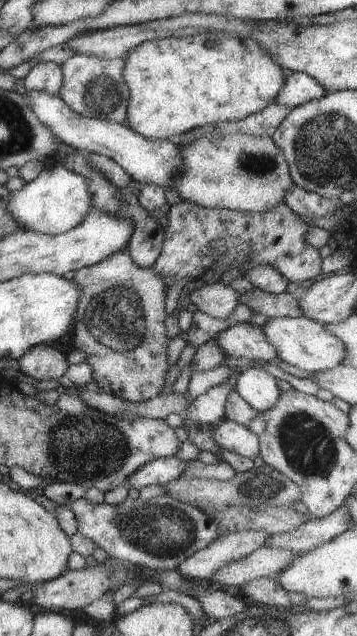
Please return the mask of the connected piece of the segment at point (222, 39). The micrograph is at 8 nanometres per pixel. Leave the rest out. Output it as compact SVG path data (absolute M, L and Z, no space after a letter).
M220 32L195 36L153 39L138 44L123 56L122 76L130 88L126 120L128 127L148 139L170 140L175 135L219 121L236 121L263 110L281 90L286 70L254 39L240 39Z

